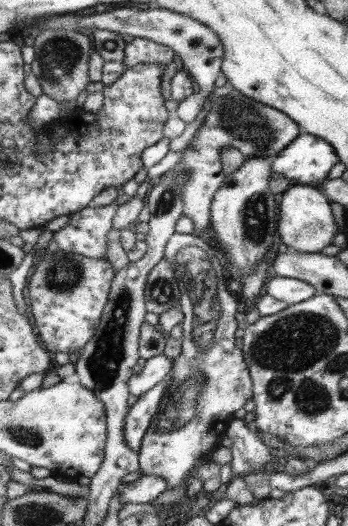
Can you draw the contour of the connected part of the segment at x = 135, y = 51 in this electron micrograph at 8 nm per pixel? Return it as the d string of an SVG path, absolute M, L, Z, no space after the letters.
M134 38L125 44L125 66L131 68L138 64L155 65L168 67L174 60L177 60L175 53L170 46L164 46L147 38Z

